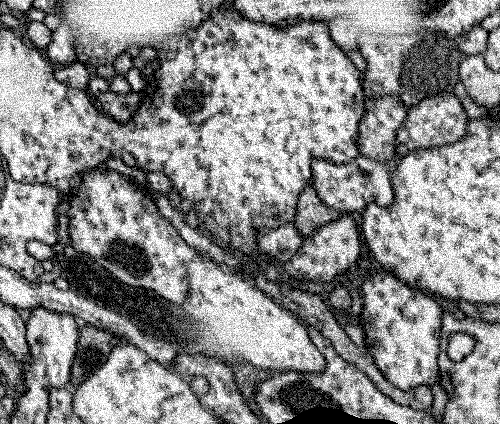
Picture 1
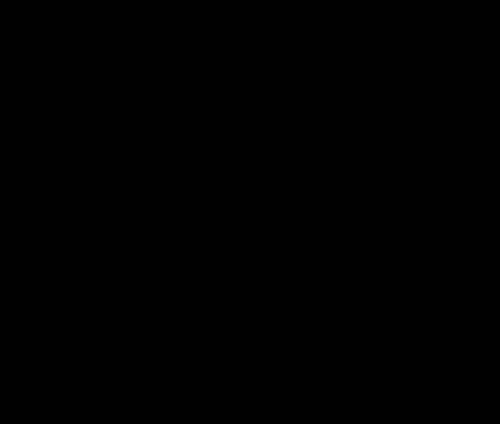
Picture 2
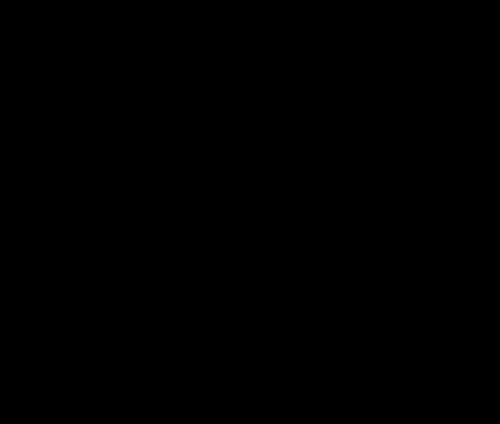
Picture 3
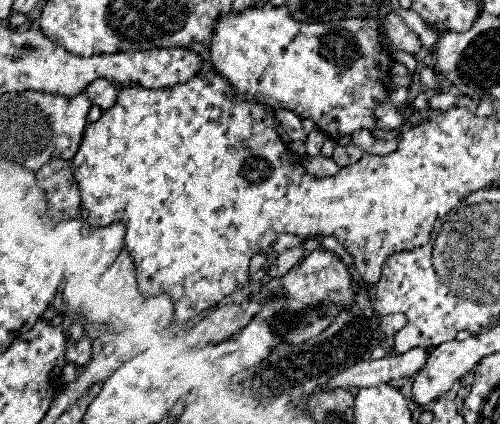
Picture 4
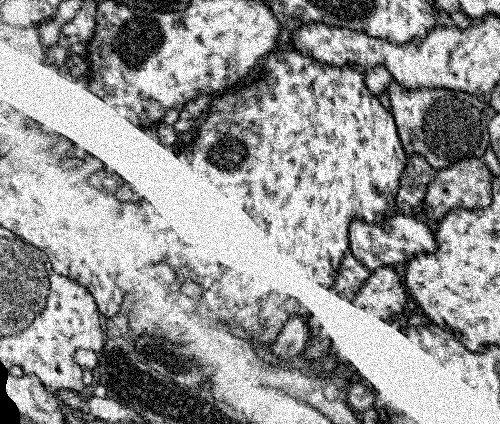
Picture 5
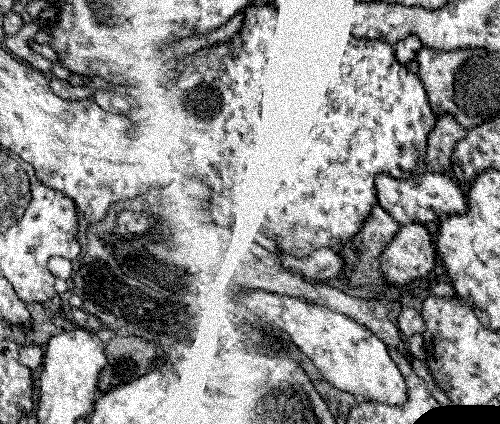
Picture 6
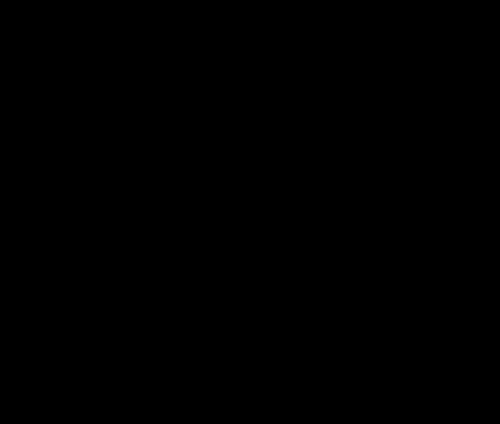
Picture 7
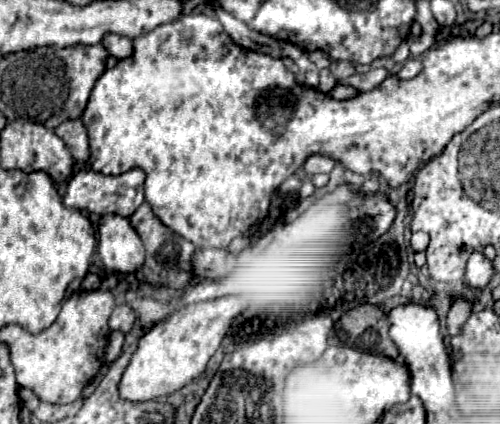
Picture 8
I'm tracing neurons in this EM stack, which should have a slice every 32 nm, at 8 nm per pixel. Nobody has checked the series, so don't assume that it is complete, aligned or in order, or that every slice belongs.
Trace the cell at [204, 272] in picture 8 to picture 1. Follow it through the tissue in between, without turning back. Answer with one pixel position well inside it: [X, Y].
[283, 242]

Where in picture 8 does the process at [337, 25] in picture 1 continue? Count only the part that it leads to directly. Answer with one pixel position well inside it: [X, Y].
[119, 47]

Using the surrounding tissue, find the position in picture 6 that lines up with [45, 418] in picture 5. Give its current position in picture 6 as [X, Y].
[17, 323]

